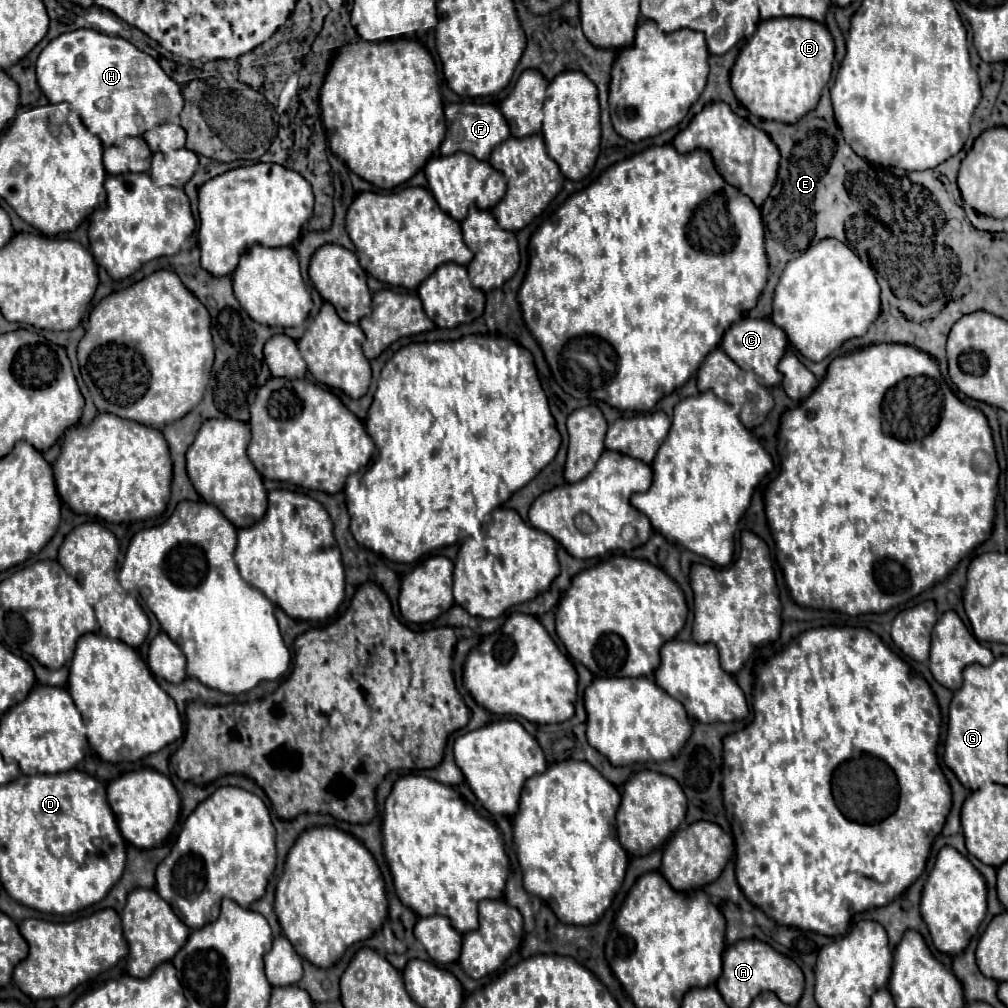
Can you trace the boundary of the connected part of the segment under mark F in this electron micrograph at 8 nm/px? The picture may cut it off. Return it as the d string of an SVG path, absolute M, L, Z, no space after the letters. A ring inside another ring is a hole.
M477 102L447 104L445 118L447 118L447 134L445 134L445 140L441 142L443 156L449 156L453 152L469 152L479 160L487 160L489 152L497 144L501 144L501 140L507 140L511 136L505 116L493 104L477 104Z

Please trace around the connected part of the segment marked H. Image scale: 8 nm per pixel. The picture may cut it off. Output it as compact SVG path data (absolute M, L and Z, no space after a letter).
M73 30L51 40L37 58L37 82L51 104L69 102L81 116L83 124L101 138L103 146L123 144L127 136L141 136L145 130L177 120L183 108L183 96L179 86L163 72L159 62L121 36L103 34L97 30Z

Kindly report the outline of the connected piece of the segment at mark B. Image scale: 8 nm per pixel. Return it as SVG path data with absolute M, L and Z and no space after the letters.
M769 18L761 20L757 24L757 30L753 36L745 42L741 48L733 70L731 70L731 88L735 96L741 100L749 112L753 112L759 118L765 120L777 120L785 124L795 124L805 112L813 110L817 106L817 100L821 98L821 90L831 78L835 62L835 42L829 34L827 26L809 20L809 18Z

